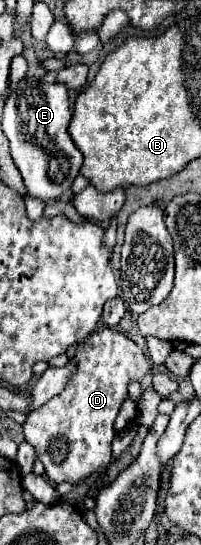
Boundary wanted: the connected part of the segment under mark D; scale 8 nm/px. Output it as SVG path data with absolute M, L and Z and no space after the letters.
M107 326L95 330L77 346L75 360L75 380L71 380L61 394L33 410L23 424L25 440L35 448L47 478L57 484L77 484L111 462L111 442L115 438L113 422L127 396L127 386L131 380L141 380L149 372L149 362L141 348Z

